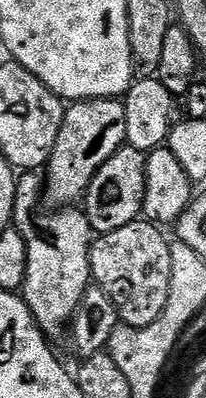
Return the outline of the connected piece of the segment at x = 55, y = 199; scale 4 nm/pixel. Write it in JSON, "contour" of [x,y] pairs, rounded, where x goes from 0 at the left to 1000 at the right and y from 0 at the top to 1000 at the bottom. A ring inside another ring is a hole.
{"contour":[[[583,249],[340,259],[286,317],[277,362],[209,432],[214,500],[233,510],[243,503],[257,518],[369,515],[427,485],[442,447],[461,447],[481,417],[587,379],[607,362],[612,327],[617,286]]]}

